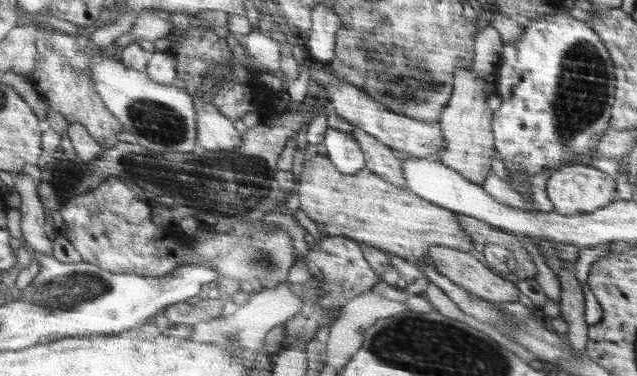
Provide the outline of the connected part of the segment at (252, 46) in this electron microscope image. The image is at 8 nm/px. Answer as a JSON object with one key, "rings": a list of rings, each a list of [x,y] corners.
{"rings":[[[252,30],[244,37],[244,40],[243,48],[247,54],[254,56],[271,72],[280,70],[282,64],[281,47],[274,36]]]}

